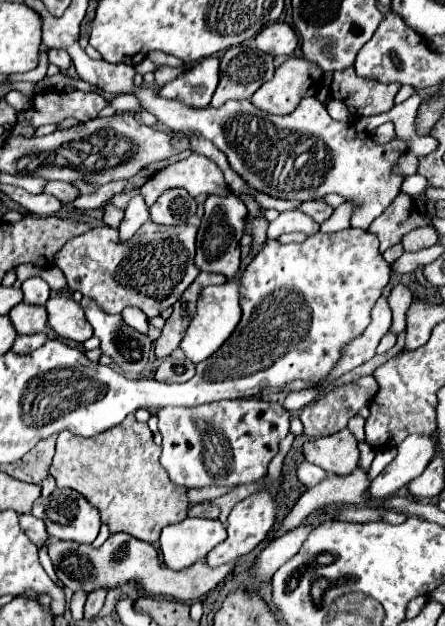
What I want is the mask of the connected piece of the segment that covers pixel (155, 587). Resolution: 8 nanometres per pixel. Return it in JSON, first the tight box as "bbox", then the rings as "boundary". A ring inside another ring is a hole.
{"bbox":[48,533,234,601],"boundary":[[[114,533],[110,535],[100,549],[94,549],[92,545],[82,545],[74,541],[56,541],[48,547],[48,555],[54,563],[54,571],[60,579],[60,583],[72,591],[84,591],[92,593],[96,589],[114,589],[122,583],[134,581],[142,587],[148,595],[168,595],[176,601],[196,601],[202,599],[208,591],[212,591],[220,581],[224,581],[226,575],[234,571],[234,563],[226,563],[220,567],[208,567],[204,561],[194,563],[188,569],[174,571],[164,565],[160,559],[156,547],[146,541],[138,541],[136,537],[128,533]]]}

